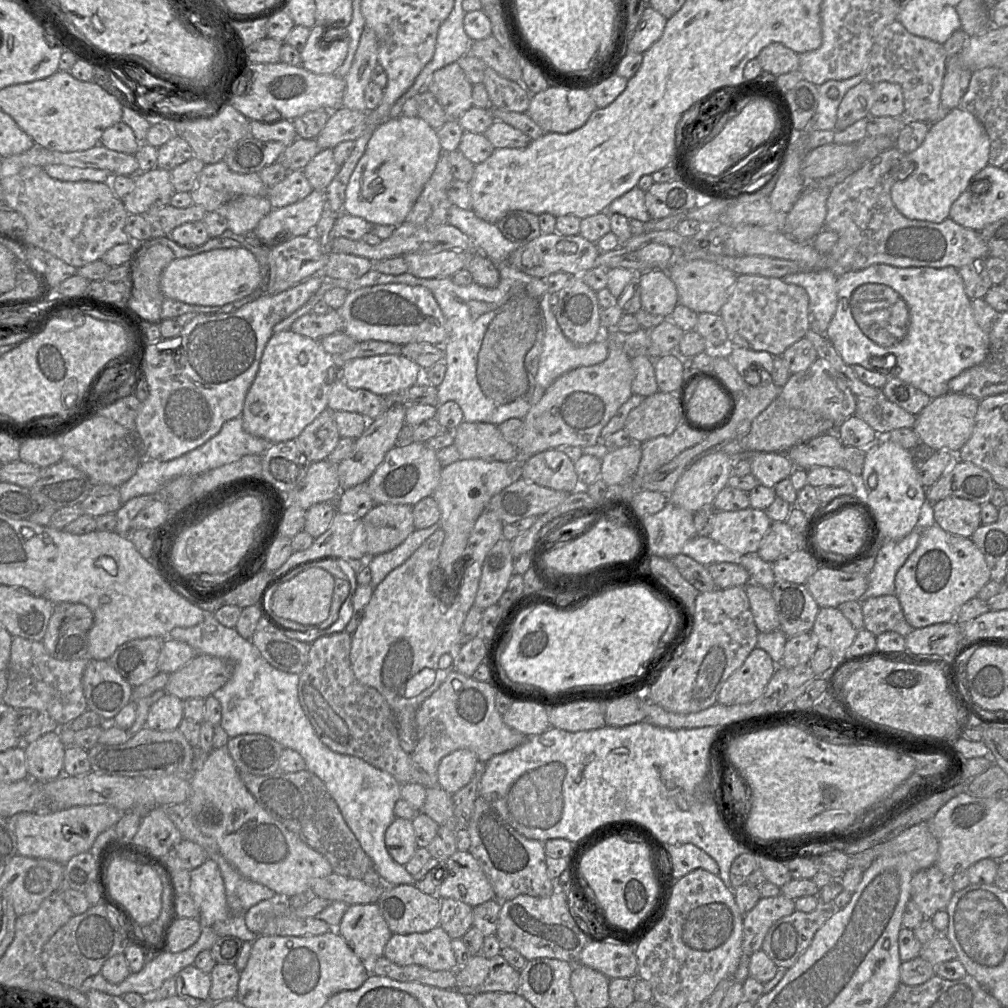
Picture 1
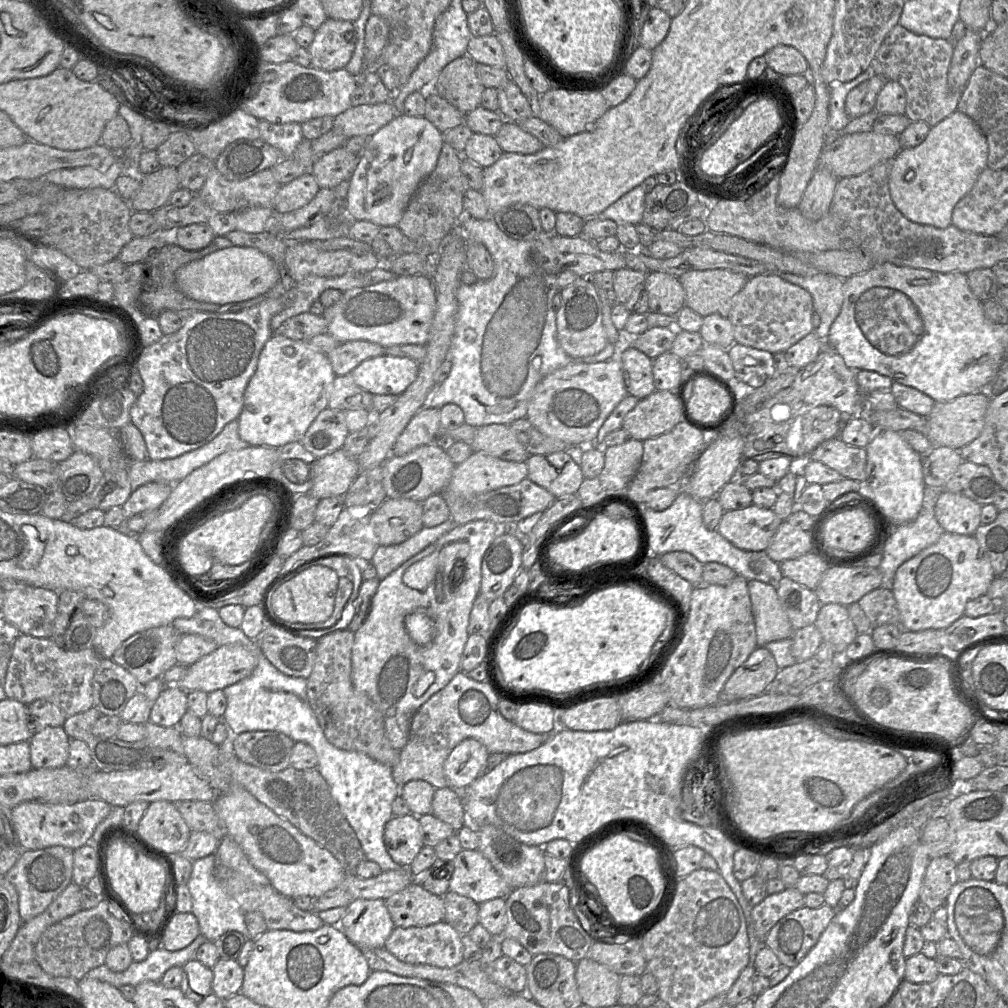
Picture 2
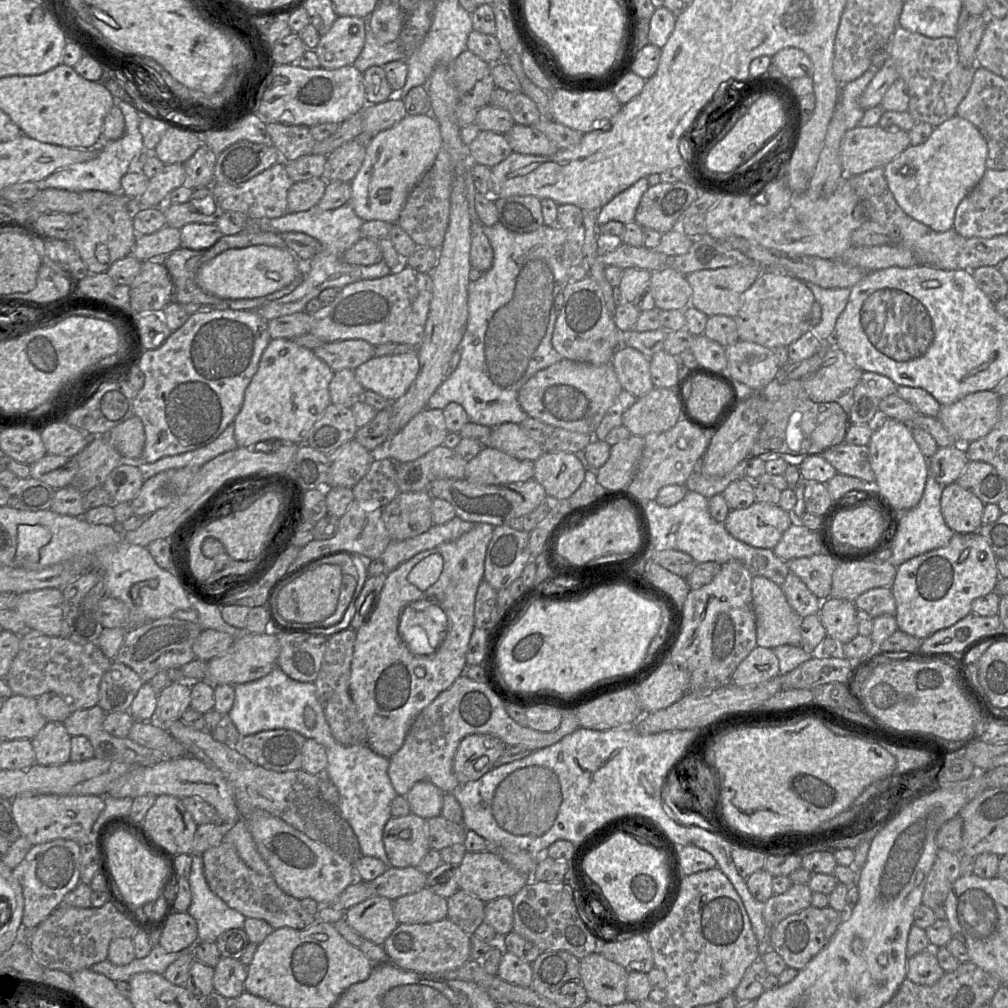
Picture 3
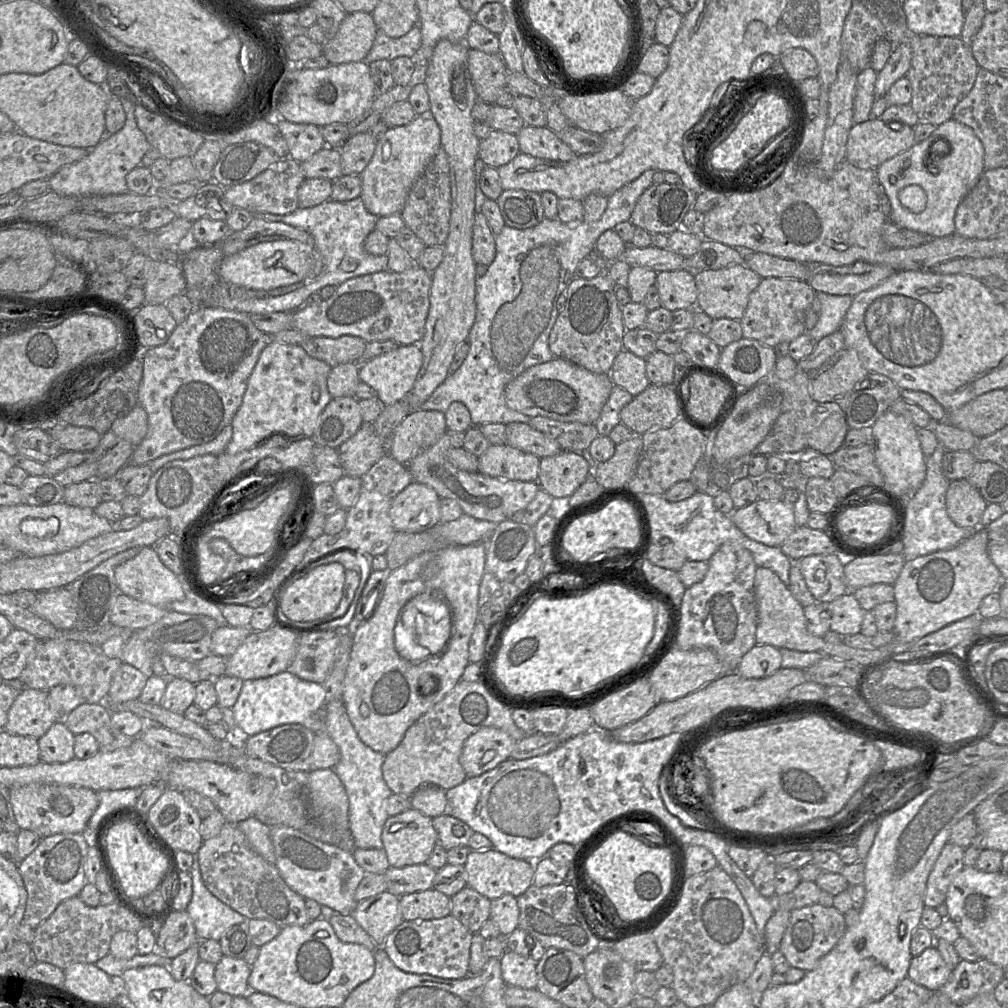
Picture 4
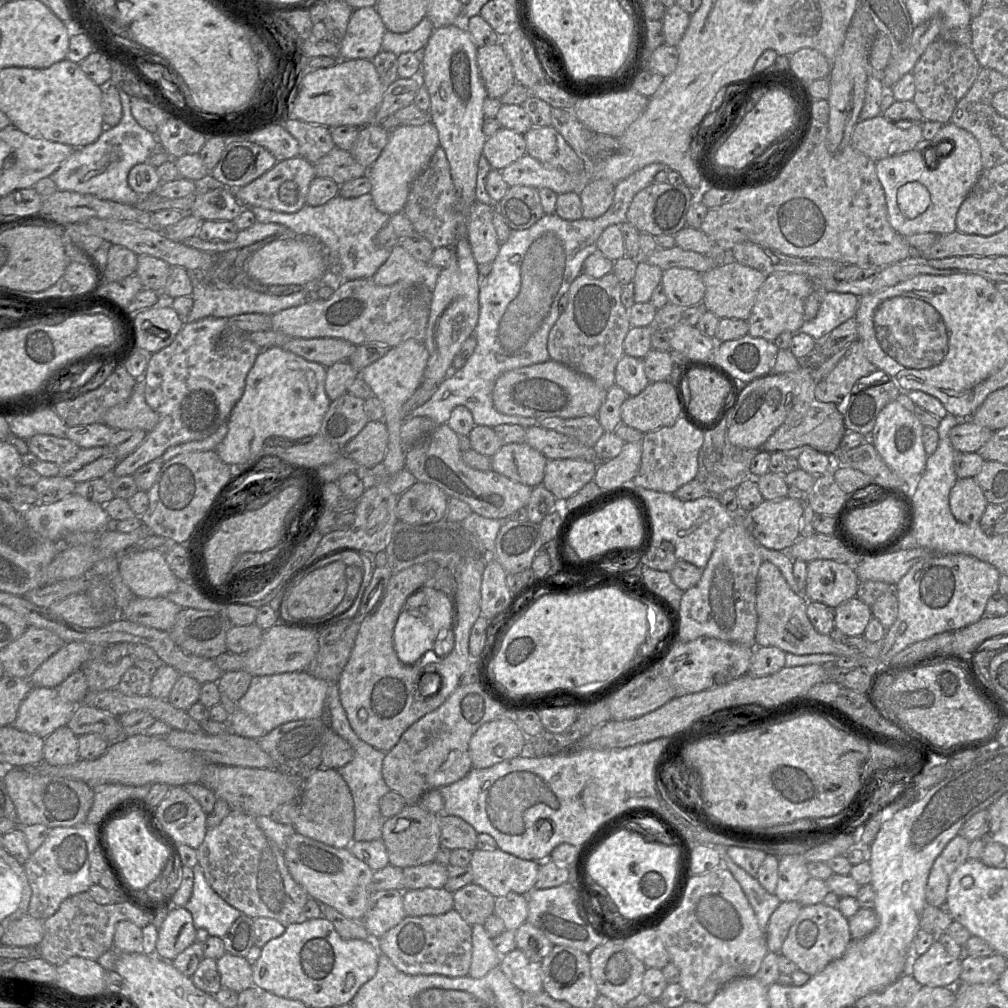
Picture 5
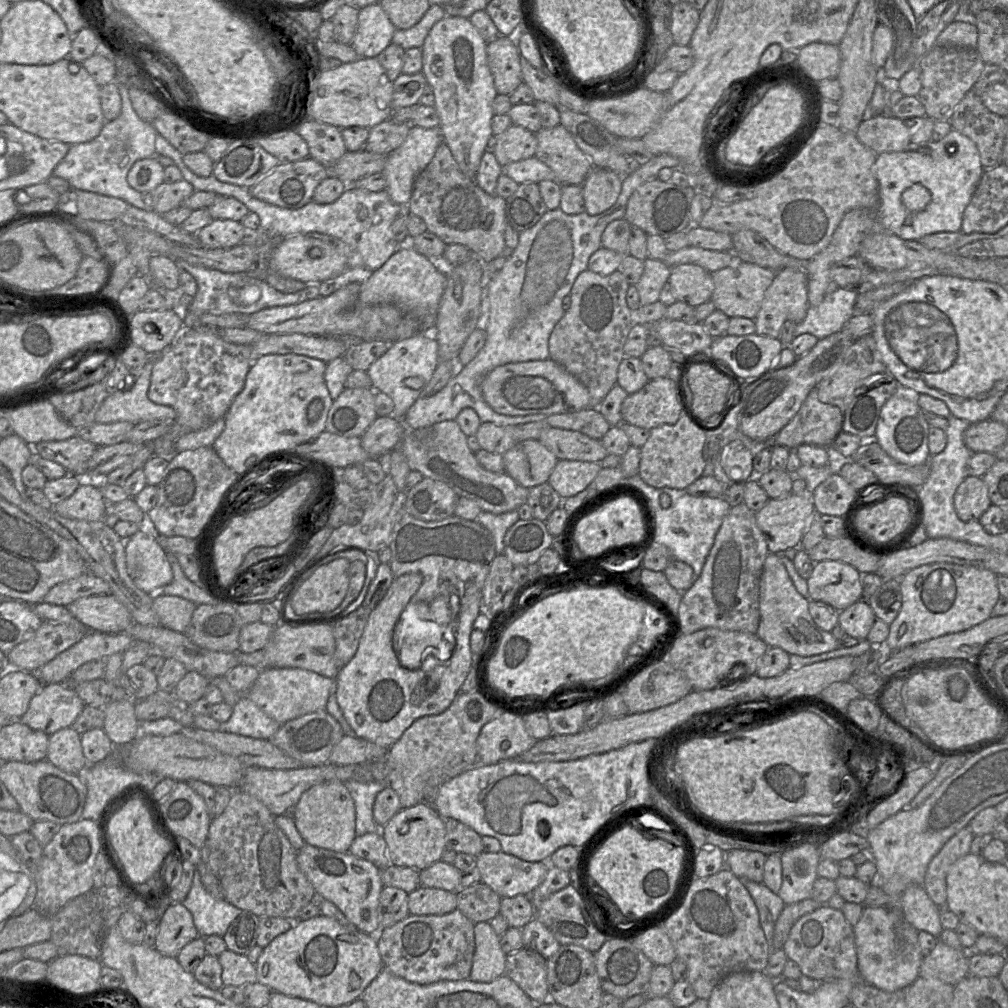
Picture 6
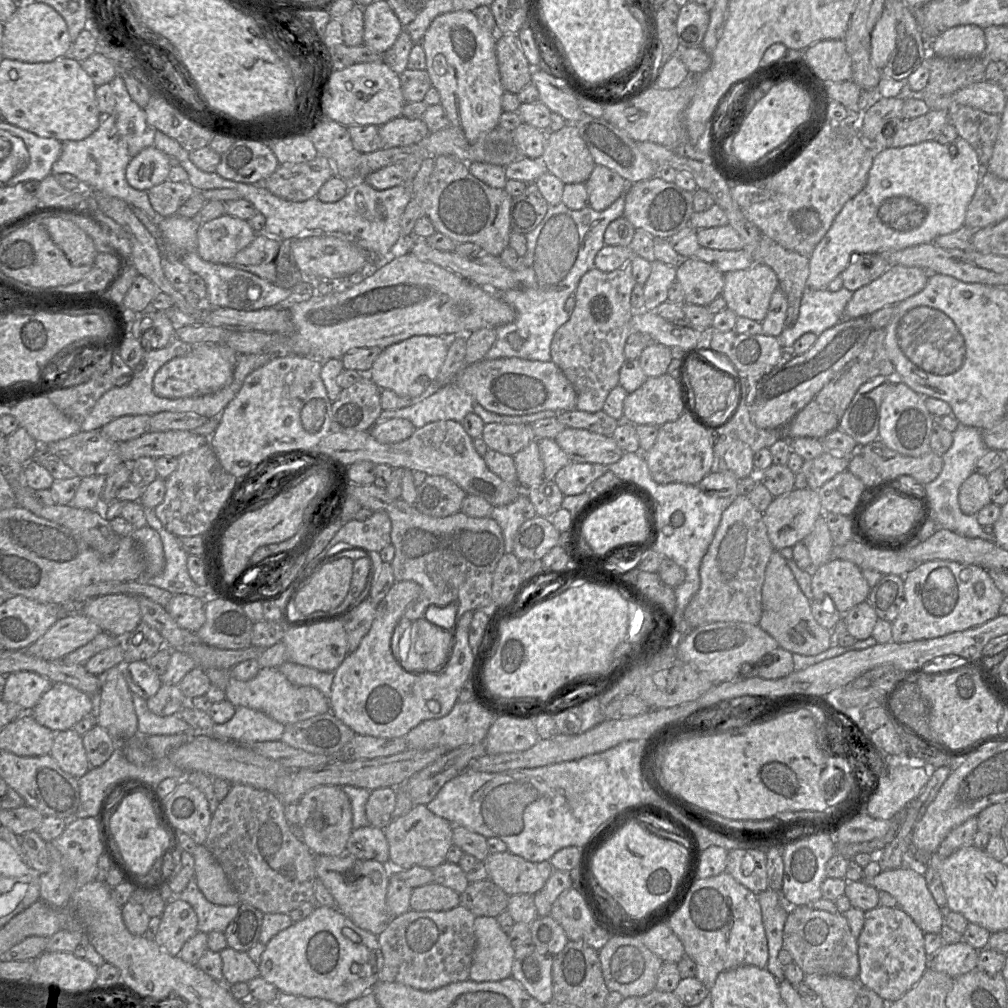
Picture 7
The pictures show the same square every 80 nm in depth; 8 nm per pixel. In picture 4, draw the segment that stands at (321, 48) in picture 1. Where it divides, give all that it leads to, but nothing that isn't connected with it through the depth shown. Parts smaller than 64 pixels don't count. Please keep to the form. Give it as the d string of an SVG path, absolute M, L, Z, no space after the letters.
M347 13L334 38L322 44L322 54L330 64L362 61L373 45L377 30L371 13Z

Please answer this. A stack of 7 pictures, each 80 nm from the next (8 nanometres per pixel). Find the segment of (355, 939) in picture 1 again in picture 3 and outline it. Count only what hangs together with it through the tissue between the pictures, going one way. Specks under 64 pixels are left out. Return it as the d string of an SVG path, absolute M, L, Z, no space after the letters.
M372 896L344 912L344 920L363 938L382 946L398 926L393 912L393 901L383 896Z

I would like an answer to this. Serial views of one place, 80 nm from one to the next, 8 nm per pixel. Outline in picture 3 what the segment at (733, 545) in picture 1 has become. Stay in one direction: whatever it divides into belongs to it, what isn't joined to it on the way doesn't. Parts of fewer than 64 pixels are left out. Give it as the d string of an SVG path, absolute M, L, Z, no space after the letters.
M754 502L746 509L731 510L723 523L735 539L756 548L773 550L794 523L794 517L778 504Z

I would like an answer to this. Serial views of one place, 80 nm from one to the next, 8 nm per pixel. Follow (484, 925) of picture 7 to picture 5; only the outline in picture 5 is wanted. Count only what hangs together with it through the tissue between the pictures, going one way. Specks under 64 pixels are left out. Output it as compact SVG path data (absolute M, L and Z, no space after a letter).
M481 924L472 925L472 958L469 976L475 979L484 977L490 970L500 966L501 956L493 946L493 939L489 937Z

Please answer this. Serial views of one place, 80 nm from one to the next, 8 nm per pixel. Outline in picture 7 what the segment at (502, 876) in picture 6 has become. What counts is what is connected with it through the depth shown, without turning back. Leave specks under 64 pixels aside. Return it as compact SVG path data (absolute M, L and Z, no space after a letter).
M508 851L489 853L484 864L488 879L509 896L535 895L555 870L549 860L530 862Z

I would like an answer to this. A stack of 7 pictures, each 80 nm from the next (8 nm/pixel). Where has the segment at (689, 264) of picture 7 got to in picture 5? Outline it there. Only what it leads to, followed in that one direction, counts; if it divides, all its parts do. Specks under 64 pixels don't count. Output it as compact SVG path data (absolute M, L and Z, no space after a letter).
M691 268L664 270L661 285L668 301L682 307L700 304L705 294L702 273Z

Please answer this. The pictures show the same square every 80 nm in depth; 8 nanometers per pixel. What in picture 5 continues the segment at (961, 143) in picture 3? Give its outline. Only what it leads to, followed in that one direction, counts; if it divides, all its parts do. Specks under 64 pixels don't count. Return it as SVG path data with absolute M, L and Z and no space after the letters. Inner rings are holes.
M950 121L943 124L932 139L921 140L912 150L876 161L875 170L884 190L891 227L901 236L928 232L946 235L956 231L958 209L978 181L983 169L977 139ZM914 181L927 188L931 202L922 214L908 219L898 207L897 191L902 185Z

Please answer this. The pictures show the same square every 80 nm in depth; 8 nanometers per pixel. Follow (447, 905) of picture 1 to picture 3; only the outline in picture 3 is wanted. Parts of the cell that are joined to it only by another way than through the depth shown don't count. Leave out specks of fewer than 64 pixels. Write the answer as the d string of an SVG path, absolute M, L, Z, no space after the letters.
M458 890L447 899L448 915L468 935L473 935L484 922L486 903L476 896Z

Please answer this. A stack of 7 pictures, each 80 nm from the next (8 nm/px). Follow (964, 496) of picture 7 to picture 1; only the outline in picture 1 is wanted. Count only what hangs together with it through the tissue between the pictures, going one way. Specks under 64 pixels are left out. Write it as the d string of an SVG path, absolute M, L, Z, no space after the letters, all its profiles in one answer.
M947 497L933 504L933 520L944 531L971 538L981 524L981 506L959 497Z

